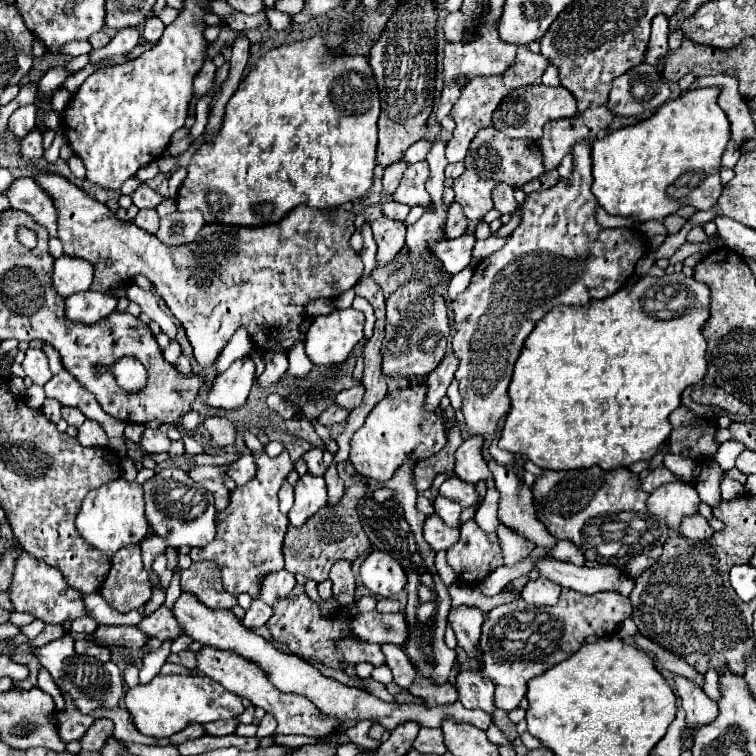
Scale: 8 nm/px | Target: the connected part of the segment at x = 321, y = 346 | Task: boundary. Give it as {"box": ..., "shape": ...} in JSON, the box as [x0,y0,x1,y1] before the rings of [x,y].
{"box":[306,307,364,365],"shape":[[[348,307],[316,317],[306,333],[306,355],[314,365],[344,363],[352,347],[364,337],[364,313]]]}

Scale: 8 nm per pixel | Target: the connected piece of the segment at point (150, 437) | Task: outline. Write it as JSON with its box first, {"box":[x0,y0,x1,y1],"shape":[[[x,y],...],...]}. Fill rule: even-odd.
{"box":[140,429,172,453],"shape":[[[146,429],[142,433],[142,439],[140,439],[140,445],[148,451],[148,453],[164,453],[170,449],[172,445],[172,439],[160,431],[160,429]]]}

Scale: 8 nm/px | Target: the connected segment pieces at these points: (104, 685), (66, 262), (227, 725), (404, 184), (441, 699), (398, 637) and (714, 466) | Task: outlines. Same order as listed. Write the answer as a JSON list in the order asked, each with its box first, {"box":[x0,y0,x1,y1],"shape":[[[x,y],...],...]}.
[{"box":[4,635,124,715],"shape":[[[64,635],[56,641],[50,641],[42,647],[34,647],[30,643],[22,643],[22,645],[14,645],[14,647],[4,647],[4,655],[12,657],[16,653],[36,653],[38,661],[50,671],[54,683],[58,685],[58,689],[62,691],[62,695],[70,697],[76,705],[76,709],[84,715],[92,713],[94,709],[98,709],[98,705],[104,707],[118,707],[118,703],[124,699],[124,677],[122,671],[118,669],[116,663],[108,661],[102,663],[94,657],[86,657],[86,655],[78,655],[74,649],[74,639],[70,635]]]},{"box":[52,255,92,297],"shape":[[[68,255],[56,259],[52,285],[62,297],[90,289],[90,283],[92,283],[92,265],[88,261]]]},{"box":[204,719,238,737],"shape":[[[228,719],[228,721],[212,721],[212,723],[206,723],[204,729],[206,729],[208,735],[218,737],[218,735],[230,735],[230,733],[234,733],[236,725],[238,725],[236,719]]]},{"box":[392,161,430,207],"shape":[[[426,161],[408,165],[408,169],[404,171],[404,177],[402,177],[402,181],[400,181],[400,185],[398,185],[398,189],[394,191],[392,197],[398,203],[406,203],[410,207],[414,207],[414,205],[428,207],[430,205],[430,195],[424,189],[428,173],[430,171],[428,171],[428,163]]]},{"box":[408,675,458,707],"shape":[[[416,675],[414,683],[408,689],[412,695],[420,697],[426,705],[434,707],[434,705],[444,705],[444,703],[452,703],[458,699],[458,691],[446,683],[446,685],[434,685],[432,681],[424,679],[422,675]]]},{"box":[350,611,408,645],"shape":[[[380,611],[358,613],[352,617],[350,627],[358,639],[378,643],[378,645],[380,643],[404,645],[408,637],[404,613],[392,613],[392,615],[386,615]]]},{"box":[696,459,724,507],"shape":[[[710,459],[702,467],[702,473],[696,483],[696,491],[698,491],[700,499],[710,507],[718,507],[722,503],[722,495],[720,495],[722,477],[724,477],[724,471],[720,469],[720,465],[714,459]]]}]

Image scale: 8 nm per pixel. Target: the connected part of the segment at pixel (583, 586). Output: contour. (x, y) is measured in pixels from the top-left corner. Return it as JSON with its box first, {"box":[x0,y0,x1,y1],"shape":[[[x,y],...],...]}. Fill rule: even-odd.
{"box":[534,555,634,597],"shape":[[[552,555],[548,559],[540,559],[540,563],[534,563],[534,567],[540,571],[542,577],[552,579],[554,583],[592,595],[598,591],[618,591],[628,597],[634,588],[634,581],[628,577],[622,577],[620,567],[614,565],[602,565],[602,567],[576,567],[574,563],[564,563]]]}

